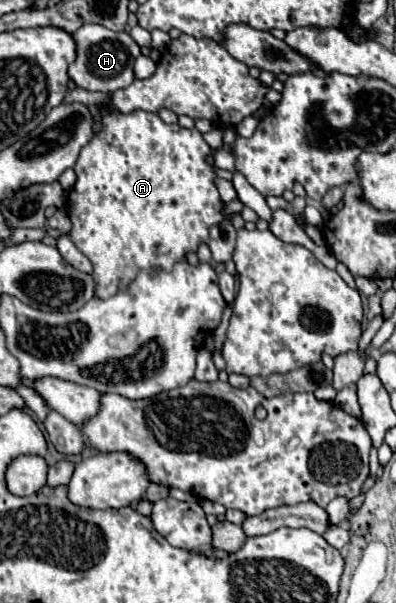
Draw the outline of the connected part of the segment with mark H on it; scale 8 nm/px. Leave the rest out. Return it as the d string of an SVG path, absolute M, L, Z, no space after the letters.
M82 25L74 33L76 43L76 59L68 65L68 75L76 83L76 87L86 91L102 91L102 93L114 93L118 89L128 87L134 81L134 61L140 55L140 47L134 43L134 39L126 33L114 33L102 25Z

